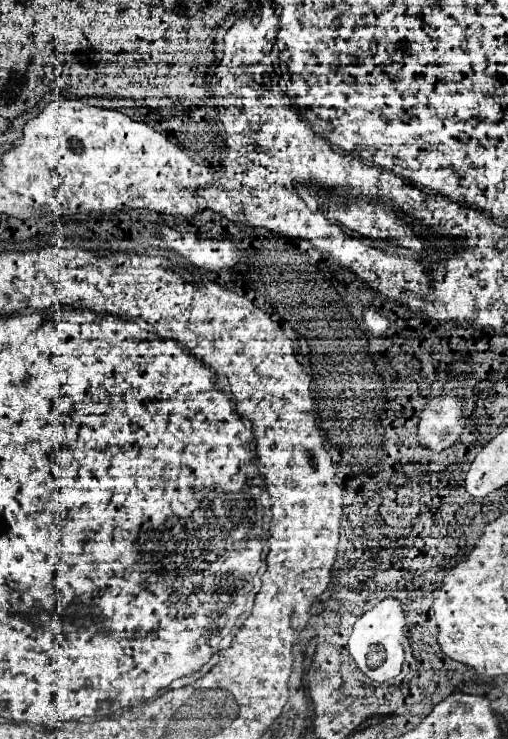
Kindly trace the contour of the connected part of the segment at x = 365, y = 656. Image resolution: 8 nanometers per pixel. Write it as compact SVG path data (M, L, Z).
M384 599L378 605L374 605L374 609L370 609L368 613L364 613L356 625L354 631L350 635L348 641L348 651L352 655L352 659L356 661L358 669L378 681L378 683L386 683L388 679L396 677L402 669L402 661L404 661L404 649L400 639L406 635L404 629L404 609L402 603L396 599Z

